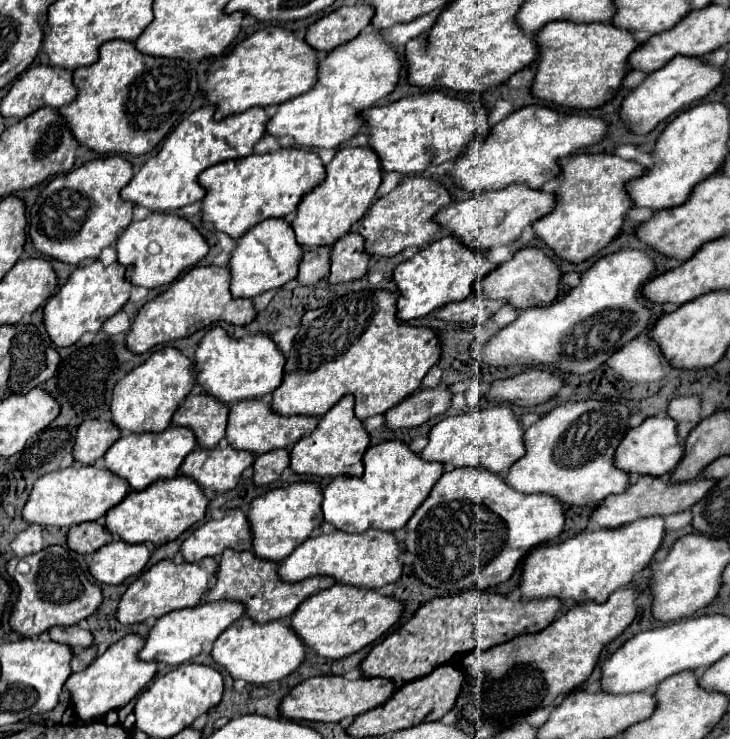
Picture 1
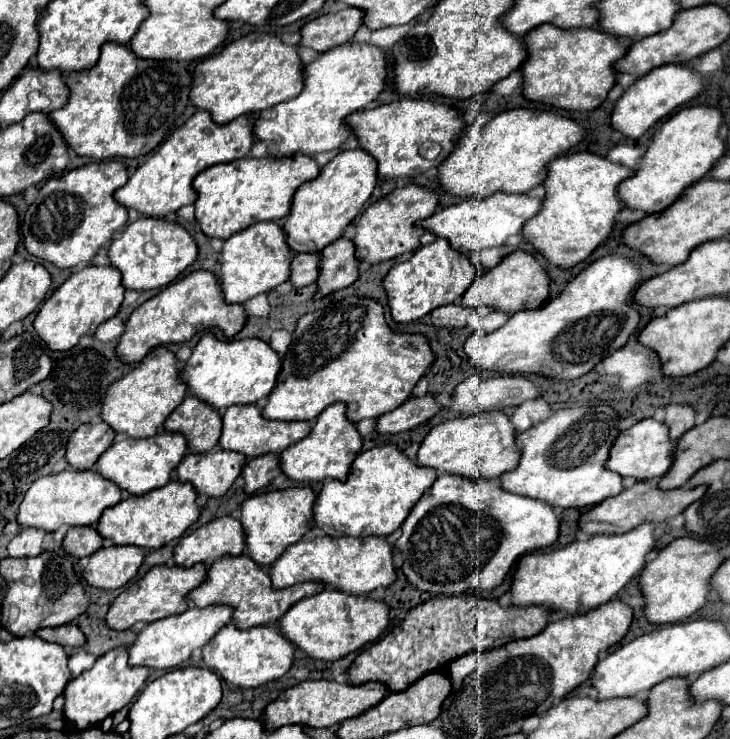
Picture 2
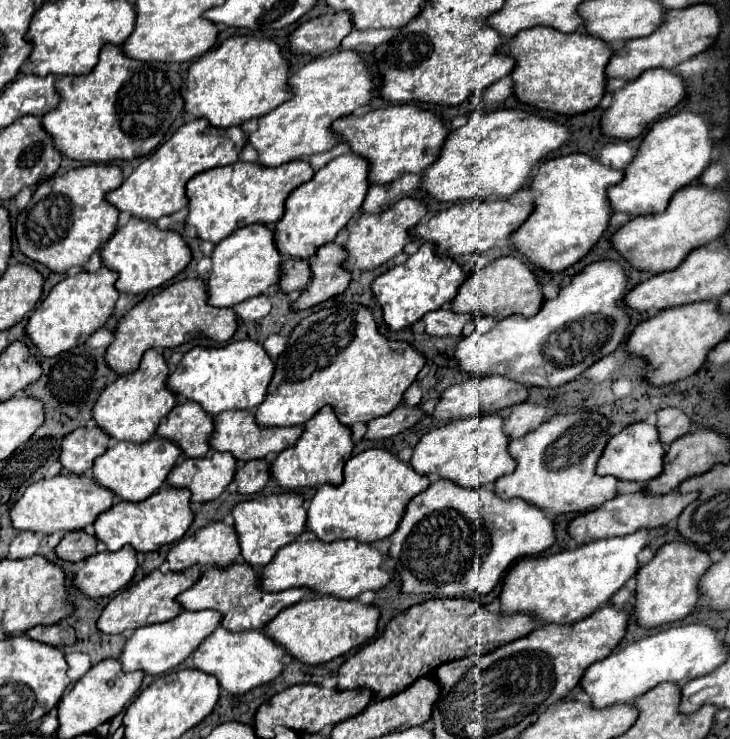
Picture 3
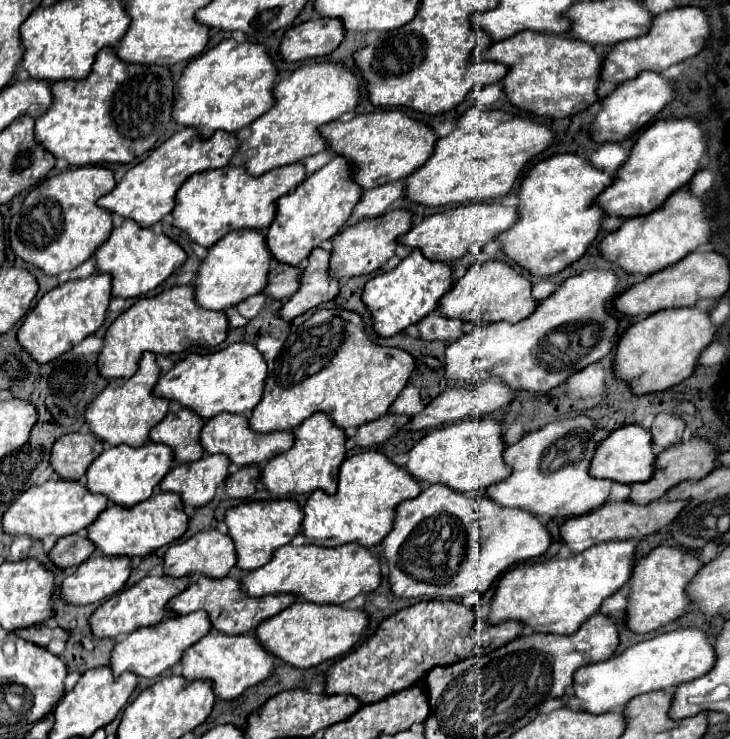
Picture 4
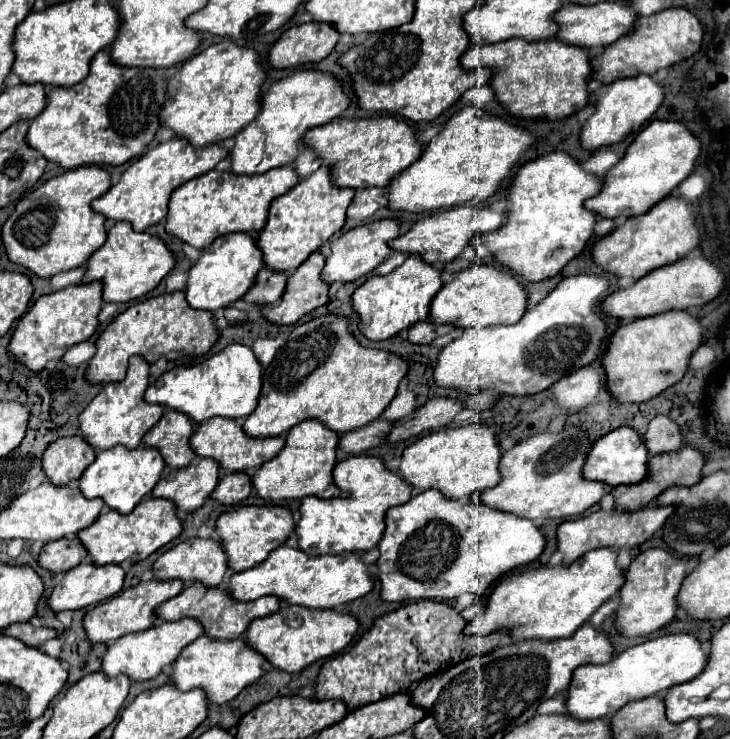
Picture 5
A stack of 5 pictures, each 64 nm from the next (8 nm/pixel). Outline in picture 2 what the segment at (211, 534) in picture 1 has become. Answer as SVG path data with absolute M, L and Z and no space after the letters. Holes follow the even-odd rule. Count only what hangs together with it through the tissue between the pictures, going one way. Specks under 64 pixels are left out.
M222 516L216 518L190 536L184 536L174 550L174 560L178 566L192 566L196 562L214 562L224 554L238 556L246 550L244 528L238 518Z

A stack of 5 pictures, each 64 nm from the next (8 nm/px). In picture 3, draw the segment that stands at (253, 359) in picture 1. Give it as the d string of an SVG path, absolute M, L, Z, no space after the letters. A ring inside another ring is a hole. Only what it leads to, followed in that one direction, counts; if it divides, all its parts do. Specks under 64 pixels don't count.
M254 340L228 342L224 346L194 346L168 378L168 388L186 400L198 402L208 414L216 416L222 410L252 410L256 408L272 382L274 362L264 352L264 346Z

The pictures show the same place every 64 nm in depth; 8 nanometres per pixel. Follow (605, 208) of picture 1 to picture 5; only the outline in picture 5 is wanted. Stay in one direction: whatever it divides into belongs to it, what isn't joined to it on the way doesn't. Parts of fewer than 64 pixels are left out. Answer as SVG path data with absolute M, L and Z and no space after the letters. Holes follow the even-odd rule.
M552 152L526 162L510 186L508 222L500 230L482 236L490 252L530 282L556 276L572 258L576 258L594 236L596 214L586 210L584 202L602 190L602 178L586 172L578 160L566 152Z

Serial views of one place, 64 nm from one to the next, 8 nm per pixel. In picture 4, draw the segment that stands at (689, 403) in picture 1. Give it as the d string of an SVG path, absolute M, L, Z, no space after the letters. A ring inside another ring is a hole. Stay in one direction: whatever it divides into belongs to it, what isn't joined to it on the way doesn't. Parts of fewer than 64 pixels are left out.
M666 412L658 414L656 420L654 420L654 424L652 424L652 428L650 428L652 442L656 446L654 450L662 452L668 446L678 444L682 440L682 436L684 436L684 428L686 428L686 424L684 424L682 418L666 414Z

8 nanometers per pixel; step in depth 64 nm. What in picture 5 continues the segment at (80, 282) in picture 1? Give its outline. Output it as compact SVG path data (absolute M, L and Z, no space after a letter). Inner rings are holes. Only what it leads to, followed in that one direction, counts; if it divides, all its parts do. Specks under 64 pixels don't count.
M88 282L66 286L58 292L40 296L16 326L16 332L8 346L12 358L26 364L30 370L38 372L50 360L62 358L70 346L88 340L98 330L100 324L98 314L104 304L102 290L104 290L102 282Z

